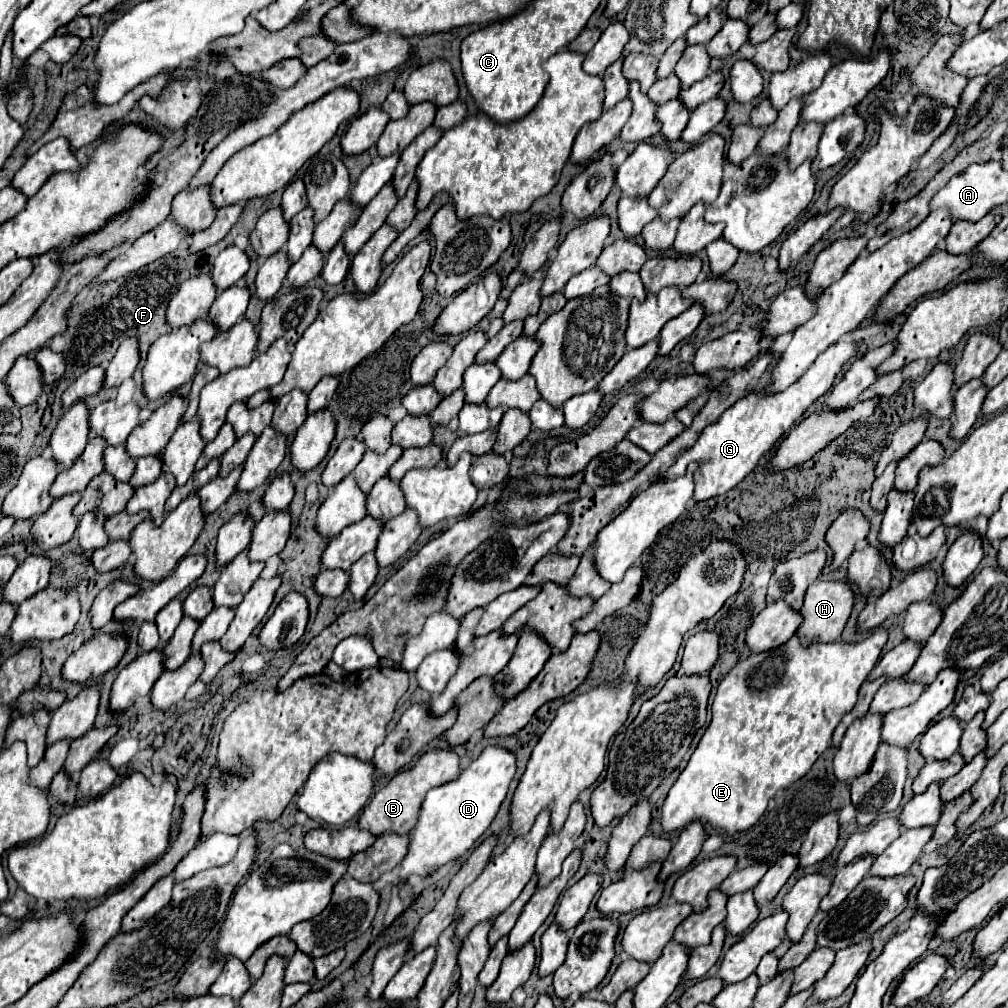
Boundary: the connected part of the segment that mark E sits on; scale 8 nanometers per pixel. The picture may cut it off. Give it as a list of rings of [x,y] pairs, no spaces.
[[[876,630],[856,644],[830,642],[804,648],[800,646],[798,636],[792,636],[776,650],[750,654],[746,660],[738,662],[720,682],[712,704],[712,722],[662,804],[662,832],[670,834],[682,830],[690,822],[708,822],[714,830],[724,834],[752,828],[764,814],[768,800],[774,798],[778,790],[800,780],[828,748],[834,728],[844,714],[854,708],[858,690],[876,666],[886,638],[886,630]]]

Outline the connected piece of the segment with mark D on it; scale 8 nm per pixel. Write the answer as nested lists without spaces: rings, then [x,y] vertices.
[[[492,744],[486,746],[482,754],[466,770],[460,772],[456,780],[430,790],[420,810],[418,824],[410,832],[410,848],[406,858],[402,860],[402,880],[406,880],[410,874],[432,874],[446,862],[464,856],[492,824],[502,800],[506,798],[514,774],[514,752],[500,744]]]

